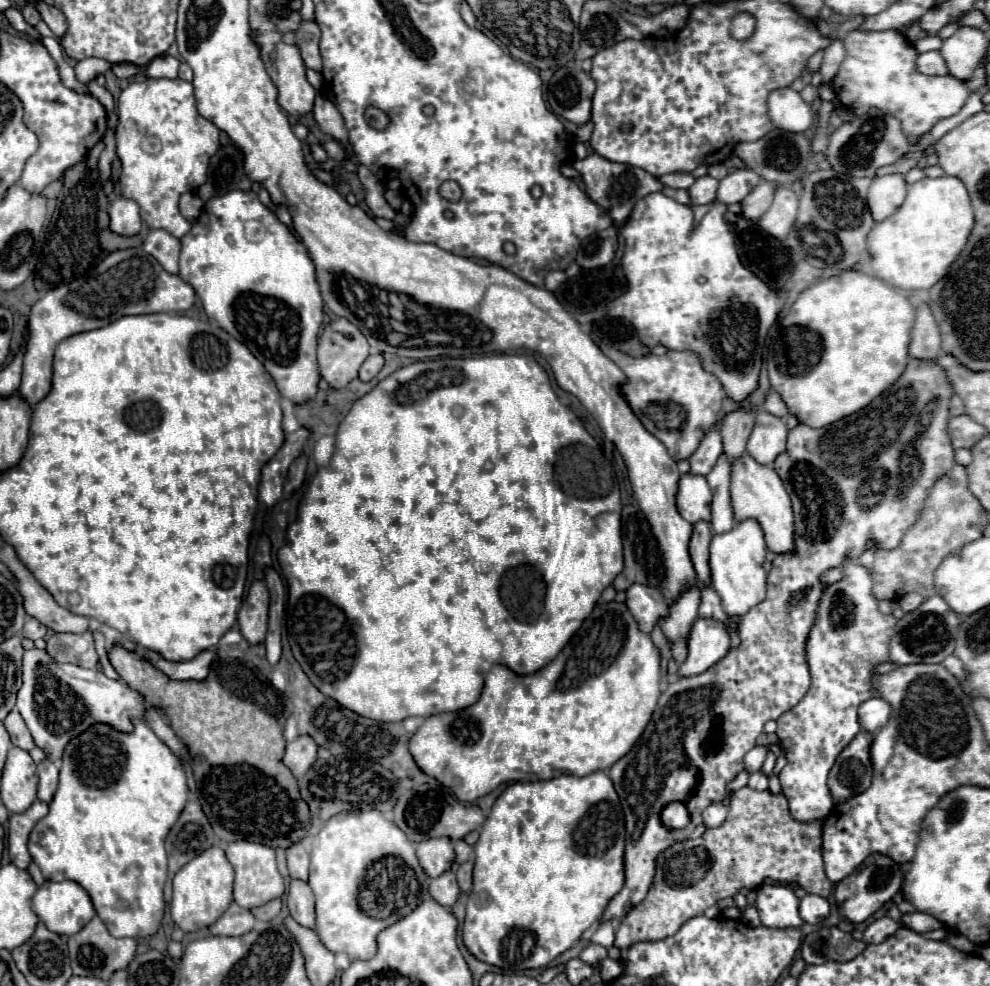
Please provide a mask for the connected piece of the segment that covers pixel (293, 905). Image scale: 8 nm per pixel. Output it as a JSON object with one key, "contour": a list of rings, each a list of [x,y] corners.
{"contour":[[[291,881],[289,893],[287,893],[287,907],[291,917],[309,929],[315,929],[315,899],[313,891],[305,881]]]}

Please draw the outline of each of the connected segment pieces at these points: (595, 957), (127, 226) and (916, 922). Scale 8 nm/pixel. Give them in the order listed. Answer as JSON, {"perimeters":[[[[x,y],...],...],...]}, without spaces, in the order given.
{"perimeters":[[[[589,943],[589,945],[581,951],[581,955],[579,955],[579,959],[581,959],[583,963],[587,963],[587,965],[599,963],[599,961],[603,961],[605,957],[607,957],[607,949],[601,947],[601,945],[595,945],[595,943]]],[[[119,197],[109,205],[111,215],[111,231],[119,235],[137,235],[141,231],[141,217],[139,207],[133,199]]],[[[907,913],[901,917],[901,921],[903,921],[903,925],[907,925],[909,929],[913,929],[917,933],[927,933],[927,931],[945,927],[939,919],[935,919],[933,915],[927,915],[927,913]]]]}

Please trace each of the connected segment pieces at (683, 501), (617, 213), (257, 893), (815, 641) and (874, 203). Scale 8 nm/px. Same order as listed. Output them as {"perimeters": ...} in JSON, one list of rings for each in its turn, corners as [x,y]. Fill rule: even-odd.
{"perimeters":[[[[681,475],[679,493],[677,493],[677,509],[685,521],[691,525],[699,521],[711,519],[711,489],[707,479],[701,475]]],[[[591,153],[583,161],[575,161],[573,167],[581,173],[581,177],[585,181],[587,195],[597,205],[601,205],[613,217],[615,223],[625,221],[639,199],[643,199],[645,195],[649,195],[653,191],[663,191],[663,187],[665,187],[657,177],[649,175],[645,169],[631,167],[631,165],[623,165],[623,163],[613,163],[613,161],[597,155],[597,153]]],[[[233,841],[227,845],[227,859],[235,867],[235,903],[237,905],[245,909],[255,909],[285,893],[285,883],[277,869],[275,851],[271,847],[251,843],[251,841]]],[[[847,559],[841,565],[841,569],[843,569],[843,579],[825,587],[821,603],[817,607],[817,619],[807,635],[805,653],[807,653],[807,665],[811,671],[811,687],[793,709],[785,711],[777,719],[777,725],[779,725],[777,735],[781,739],[781,745],[783,745],[785,757],[787,757],[787,765],[779,773],[779,779],[781,779],[783,795],[789,799],[791,815],[803,823],[809,823],[815,819],[825,819],[829,815],[829,811],[833,811],[833,807],[835,807],[831,793],[827,789],[829,769],[833,767],[837,755],[845,749],[845,745],[849,745],[849,741],[861,729],[859,721],[857,721],[857,707],[871,697],[869,687],[871,687],[873,665],[889,661],[887,647],[889,647],[893,627],[897,625],[897,619],[893,615],[883,615],[877,609],[877,601],[871,595],[871,575],[869,575],[867,567]],[[853,613],[867,613],[867,617],[855,619]]],[[[901,173],[873,177],[867,193],[867,205],[875,223],[893,215],[893,211],[901,207],[905,195],[907,195],[907,183]]]]}

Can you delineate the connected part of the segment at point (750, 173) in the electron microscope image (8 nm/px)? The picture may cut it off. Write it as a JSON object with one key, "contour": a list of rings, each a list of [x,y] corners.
{"contour":[[[735,169],[725,179],[719,181],[717,189],[717,201],[731,205],[741,203],[749,191],[761,183],[761,177],[753,169]]]}

